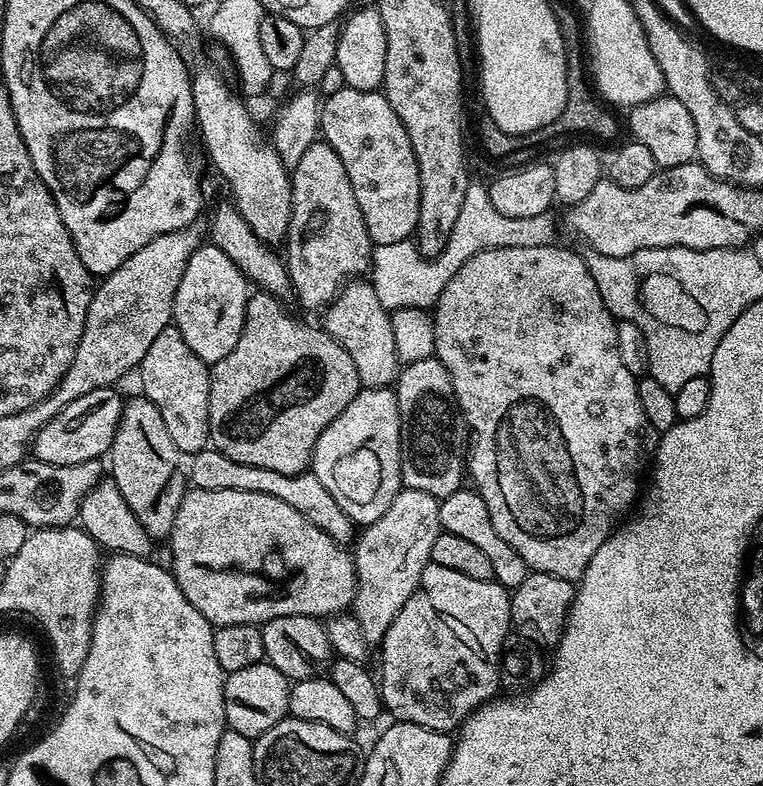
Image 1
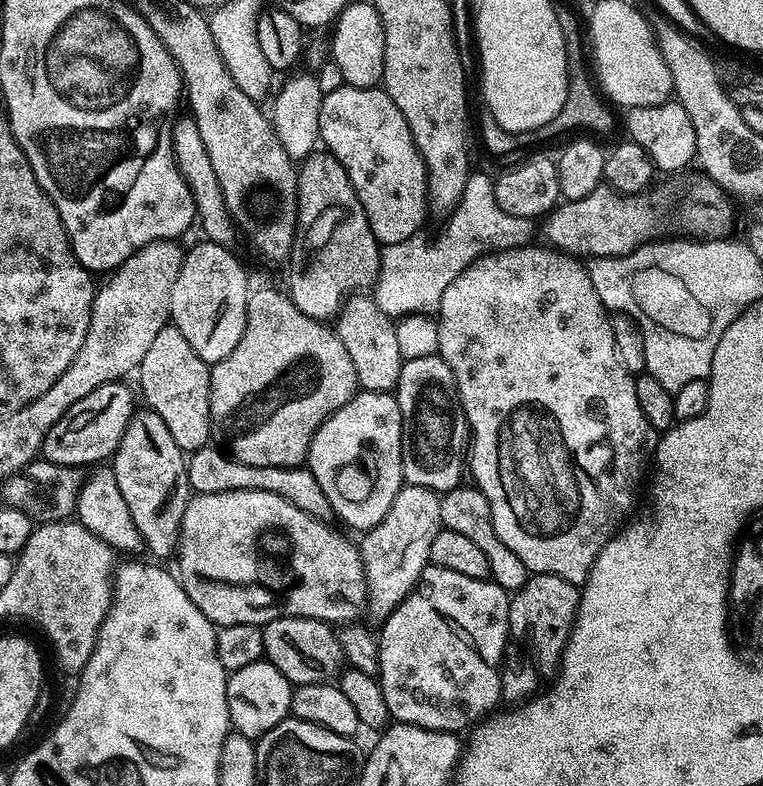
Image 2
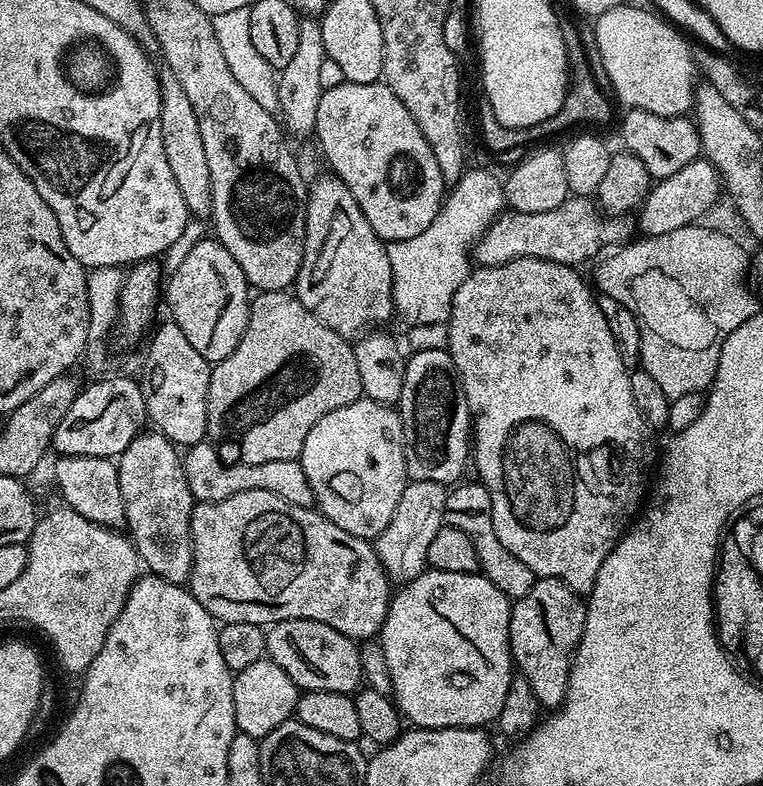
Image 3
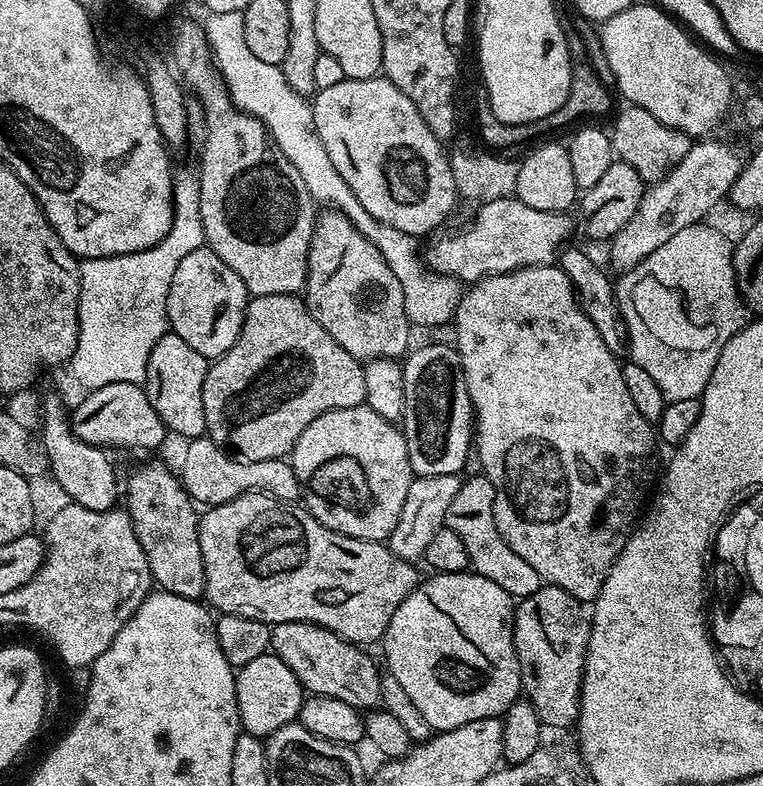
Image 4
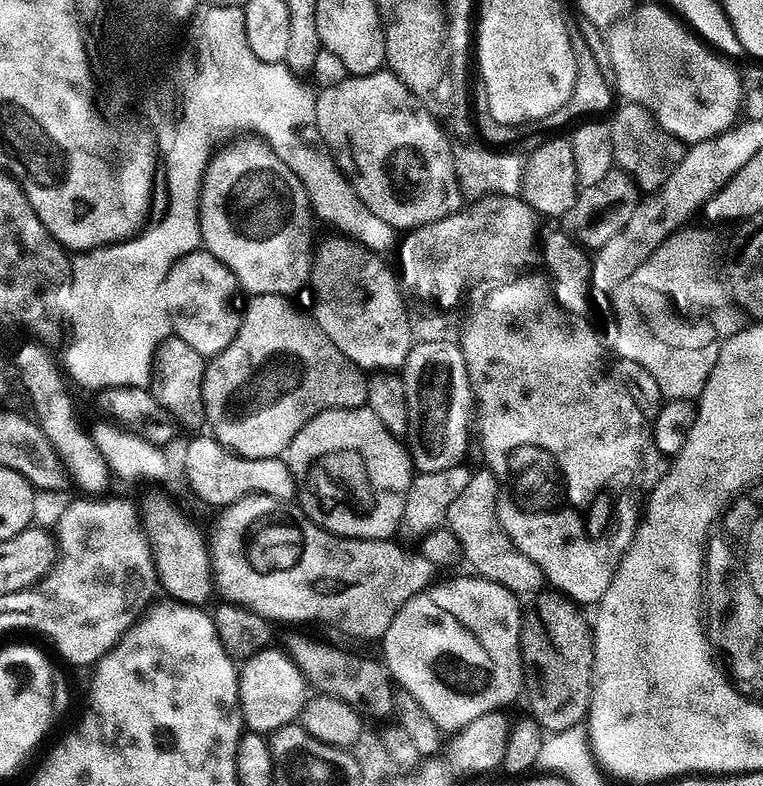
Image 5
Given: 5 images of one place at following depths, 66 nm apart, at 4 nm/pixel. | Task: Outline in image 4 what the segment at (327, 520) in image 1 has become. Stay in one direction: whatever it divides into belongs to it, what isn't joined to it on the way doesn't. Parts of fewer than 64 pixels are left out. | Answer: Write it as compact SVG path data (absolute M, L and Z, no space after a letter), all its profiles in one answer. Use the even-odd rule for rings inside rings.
M192 438L187 441L187 444L188 449L185 450L184 457L180 460L178 475L180 483L197 505L225 504L247 492L267 492L270 496L277 496L280 500L289 502L301 499L300 483L287 459L233 458L217 441L211 438Z

